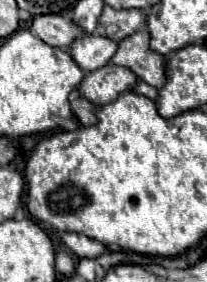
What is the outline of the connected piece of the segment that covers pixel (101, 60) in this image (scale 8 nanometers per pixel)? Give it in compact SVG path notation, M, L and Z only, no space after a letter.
M81 36L77 38L77 42L71 44L69 54L73 54L73 60L77 62L77 66L81 66L81 70L91 72L97 70L101 66L105 66L109 62L109 58L115 54L117 44L105 36Z

